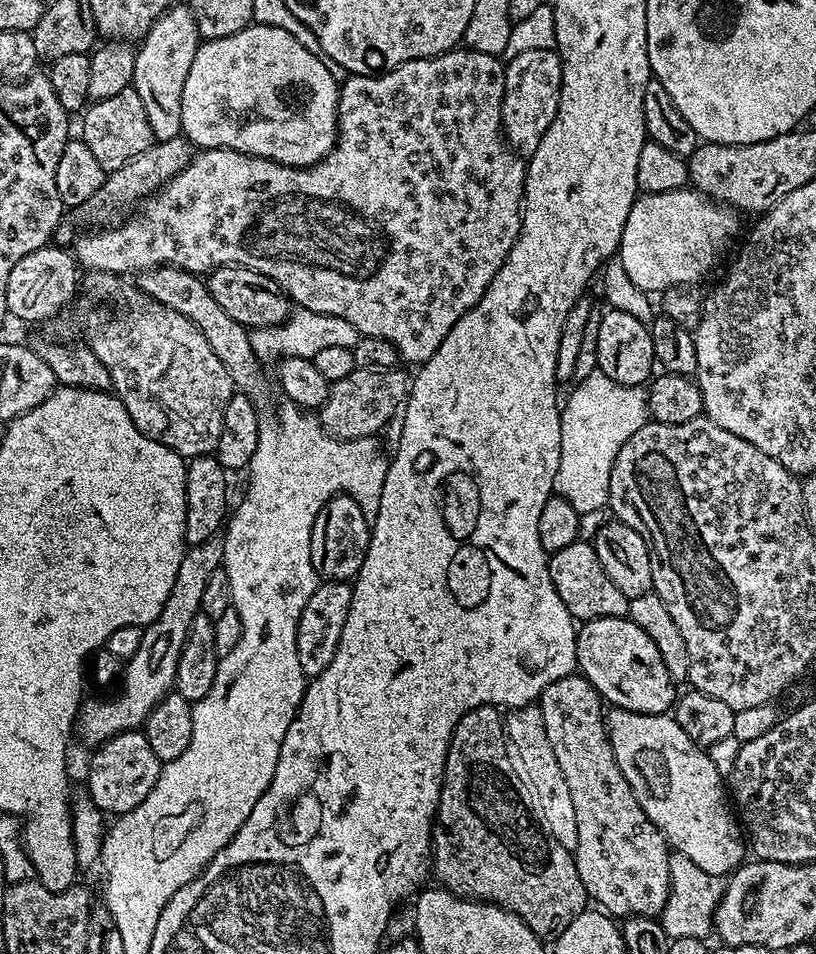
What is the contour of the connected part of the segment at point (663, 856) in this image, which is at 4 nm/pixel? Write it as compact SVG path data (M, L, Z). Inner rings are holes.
M570 674L558 682L550 682L550 686L546 686L546 690L542 690L538 707L542 710L542 722L546 722L546 738L550 738L550 747L554 749L554 758L558 758L558 766L562 766L562 778L566 778L566 786L570 786L570 799L574 802L574 818L578 818L578 842L574 849L576 869L578 870L578 878L582 878L582 886L588 891L589 901L593 905L599 906L607 915L613 918L627 918L633 914L638 916L660 914L666 906L668 895L671 892L668 841L664 839L663 834L654 826L654 822L650 822L646 818L646 814L638 806L638 802L634 798L626 778L618 770L612 744L608 741L606 708L602 703L600 693L597 692L596 687L585 676Z

